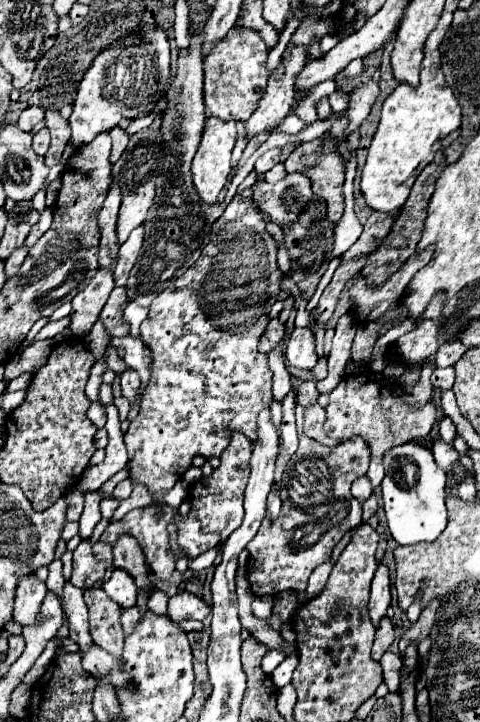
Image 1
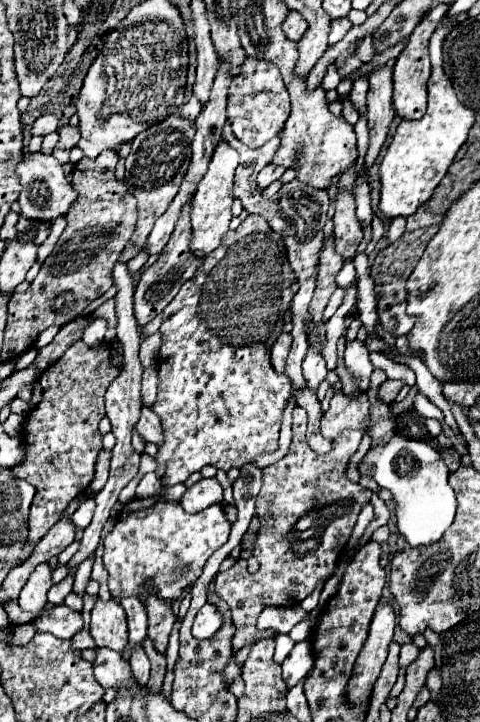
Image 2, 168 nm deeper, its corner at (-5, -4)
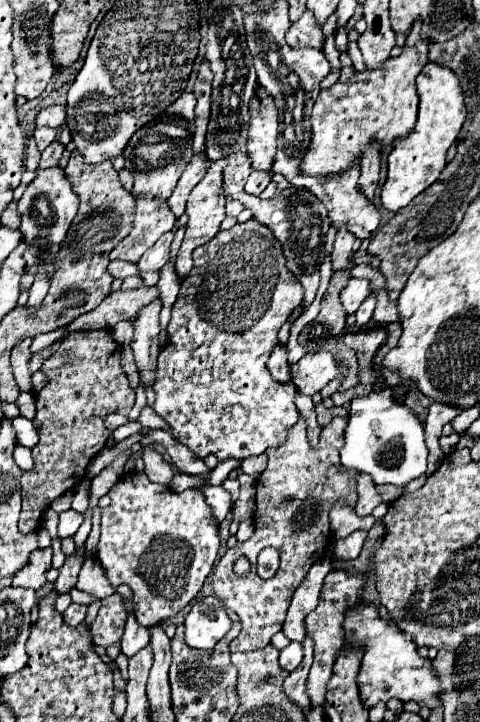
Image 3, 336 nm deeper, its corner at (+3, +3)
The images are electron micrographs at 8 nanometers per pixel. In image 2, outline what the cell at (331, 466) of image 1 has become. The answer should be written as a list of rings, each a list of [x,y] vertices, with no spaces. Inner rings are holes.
[[[297,406],[293,410],[293,442],[291,442],[289,454],[283,460],[275,462],[273,466],[265,468],[265,472],[263,472],[265,484],[269,484],[269,486],[263,490],[265,496],[257,500],[257,514],[263,520],[263,524],[261,524],[261,532],[257,534],[257,544],[253,550],[253,556],[261,564],[259,570],[250,574],[247,570],[247,561],[239,558],[235,562],[235,566],[231,566],[229,570],[219,572],[215,576],[215,592],[226,601],[231,611],[232,621],[239,626],[239,634],[235,634],[235,638],[233,638],[233,650],[235,652],[241,650],[243,646],[255,644],[257,640],[277,636],[275,630],[257,630],[255,622],[257,622],[259,614],[263,612],[263,608],[301,604],[301,600],[305,600],[315,590],[315,584],[333,572],[339,556],[343,554],[343,550],[347,546],[347,540],[351,536],[351,530],[357,522],[361,508],[369,502],[369,498],[373,494],[371,490],[367,490],[359,484],[353,484],[345,476],[347,462],[355,454],[355,450],[363,438],[363,430],[343,432],[339,438],[335,438],[333,448],[321,456],[309,448],[309,444],[305,440],[305,430],[307,430],[307,412]]]

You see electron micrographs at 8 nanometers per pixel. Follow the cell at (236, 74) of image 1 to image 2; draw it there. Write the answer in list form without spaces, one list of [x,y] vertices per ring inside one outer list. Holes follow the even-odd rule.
[[[247,58],[241,76],[231,82],[227,98],[227,116],[231,120],[235,136],[253,150],[261,148],[267,140],[279,136],[289,118],[289,94],[283,84],[283,78],[279,76],[279,70],[269,62]]]

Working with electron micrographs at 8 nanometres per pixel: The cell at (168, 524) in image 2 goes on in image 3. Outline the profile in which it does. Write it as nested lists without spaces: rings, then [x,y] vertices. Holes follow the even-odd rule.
[[[127,473],[125,479],[121,477],[117,481],[117,485],[111,487],[109,497],[111,497],[111,503],[109,503],[109,507],[103,509],[103,515],[101,515],[101,541],[99,541],[99,549],[97,549],[97,561],[103,565],[105,577],[113,587],[117,587],[121,583],[131,587],[131,591],[133,591],[133,613],[135,613],[139,625],[143,625],[143,627],[157,625],[157,623],[165,621],[167,617],[173,617],[181,607],[185,607],[201,591],[201,585],[203,585],[205,577],[211,573],[211,567],[213,567],[217,551],[219,551],[219,523],[215,521],[211,509],[207,507],[207,501],[205,501],[201,491],[189,489],[189,491],[183,491],[183,493],[173,493],[167,485],[151,483],[145,473]]]

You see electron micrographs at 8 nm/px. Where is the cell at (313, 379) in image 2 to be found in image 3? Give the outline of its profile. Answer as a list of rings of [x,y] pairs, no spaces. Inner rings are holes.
[[[327,351],[307,353],[291,367],[291,381],[305,395],[321,391],[333,377],[337,377],[337,367]]]

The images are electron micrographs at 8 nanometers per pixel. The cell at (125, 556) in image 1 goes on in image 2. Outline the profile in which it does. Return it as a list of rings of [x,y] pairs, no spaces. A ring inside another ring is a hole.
[[[151,596],[151,600],[147,600],[145,608],[147,608],[147,616],[149,616],[149,638],[153,640],[155,650],[165,656],[167,646],[169,646],[169,634],[175,624],[171,606],[165,600]]]

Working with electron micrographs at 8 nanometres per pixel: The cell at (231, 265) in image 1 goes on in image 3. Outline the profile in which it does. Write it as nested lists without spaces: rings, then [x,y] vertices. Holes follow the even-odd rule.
[[[255,219],[237,223],[229,231],[219,231],[211,243],[193,251],[193,269],[181,281],[177,301],[167,325],[167,345],[157,359],[155,413],[169,423],[169,431],[187,445],[195,457],[215,455],[223,459],[247,459],[261,455],[269,447],[283,445],[287,431],[297,423],[293,403],[295,385],[279,383],[267,371],[267,359],[277,345],[277,333],[301,303],[303,289],[285,265],[285,257],[275,235]]]

